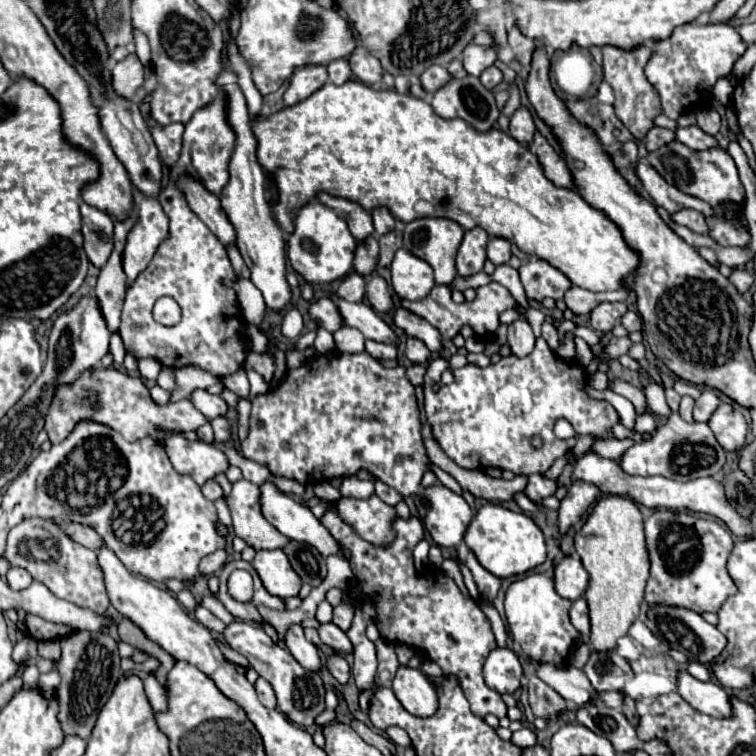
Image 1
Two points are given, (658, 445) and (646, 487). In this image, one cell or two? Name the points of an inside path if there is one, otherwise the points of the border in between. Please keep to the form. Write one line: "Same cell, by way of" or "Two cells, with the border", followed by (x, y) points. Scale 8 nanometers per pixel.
Two cells, with the border (620, 465), (621, 470), (631, 476), (647, 477), (659, 475), (676, 480), (677, 482), (688, 482), (689, 480), (709, 476), (717, 477)

